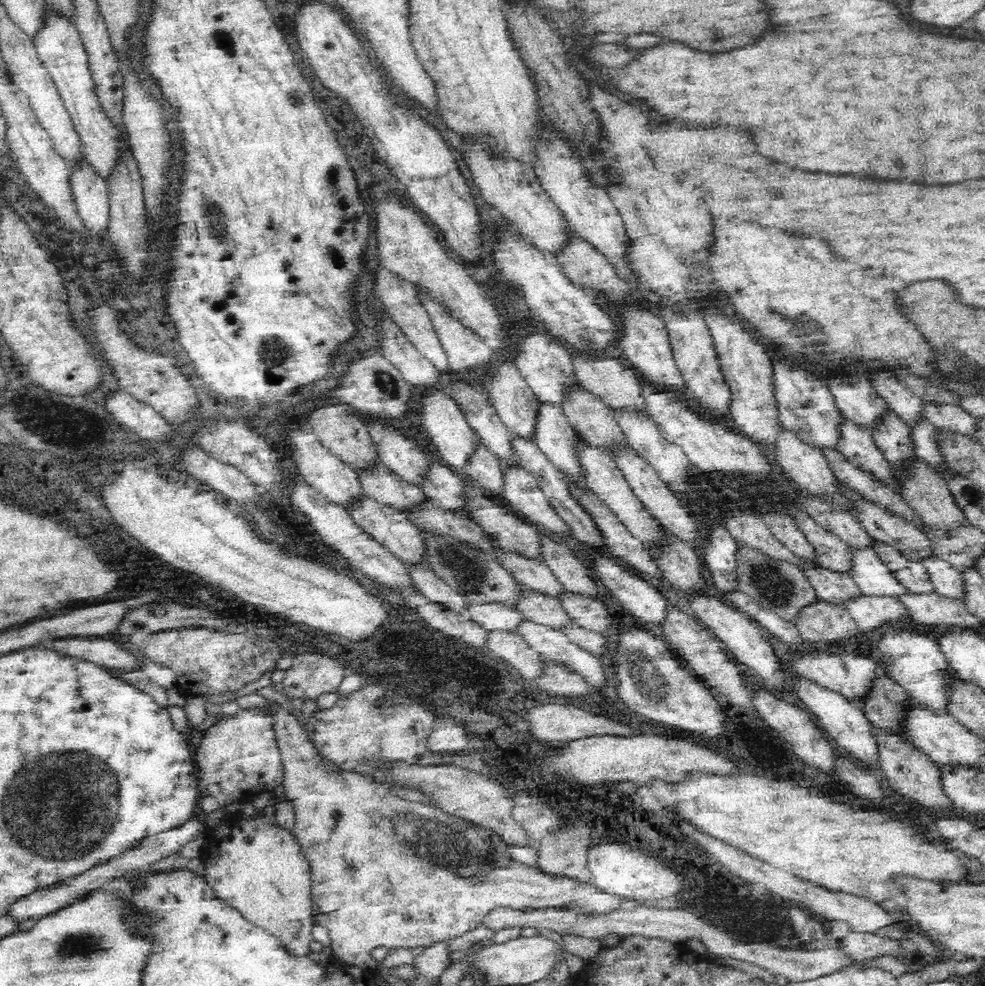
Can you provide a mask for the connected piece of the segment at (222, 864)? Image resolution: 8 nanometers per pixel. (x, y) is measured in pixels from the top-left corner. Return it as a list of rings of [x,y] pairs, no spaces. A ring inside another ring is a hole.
[[[262,813],[254,821],[245,821],[235,817],[218,819],[216,824],[205,826],[206,842],[202,852],[204,862],[203,876],[218,898],[238,909],[245,920],[264,929],[282,943],[283,950],[292,959],[308,956],[315,926],[313,906],[310,898],[311,881],[307,863],[294,837],[294,833],[267,820]]]

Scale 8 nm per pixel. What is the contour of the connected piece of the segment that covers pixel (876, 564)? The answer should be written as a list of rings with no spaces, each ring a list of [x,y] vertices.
[[[853,551],[855,565],[853,580],[861,588],[864,596],[902,600],[909,590],[890,572],[876,551]]]

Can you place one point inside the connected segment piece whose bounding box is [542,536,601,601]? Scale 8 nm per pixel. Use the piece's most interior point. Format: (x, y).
(569, 570)

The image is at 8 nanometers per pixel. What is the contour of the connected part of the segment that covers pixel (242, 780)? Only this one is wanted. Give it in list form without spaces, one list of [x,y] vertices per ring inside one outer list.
[[[238,711],[234,716],[218,720],[215,725],[206,729],[200,746],[194,750],[192,765],[196,769],[196,788],[198,795],[212,797],[224,808],[228,804],[237,802],[242,796],[250,792],[262,793],[282,784],[283,770],[278,747],[270,730],[270,717],[258,711]]]

